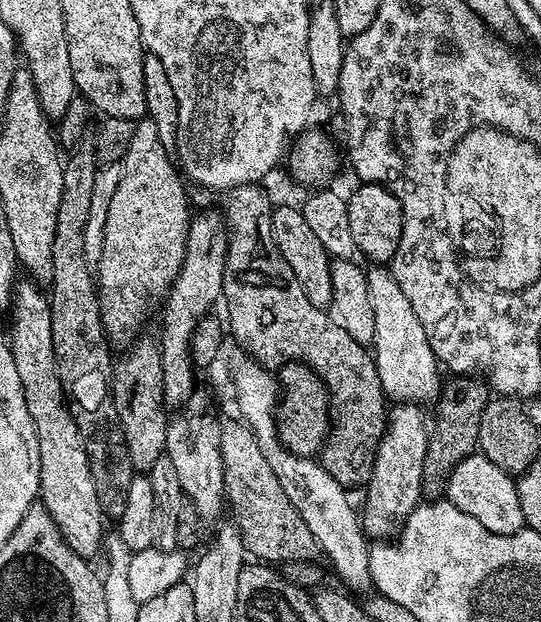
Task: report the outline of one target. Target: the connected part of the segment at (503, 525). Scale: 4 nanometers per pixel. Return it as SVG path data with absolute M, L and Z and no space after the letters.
M479 451L471 453L454 467L454 471L448 476L446 499L451 505L458 507L458 511L470 515L470 519L478 519L478 523L482 523L486 531L494 531L494 535L514 535L518 530L525 528L522 503L518 503L513 474L502 471L502 467L494 467L494 463L490 463L490 459L486 459Z

